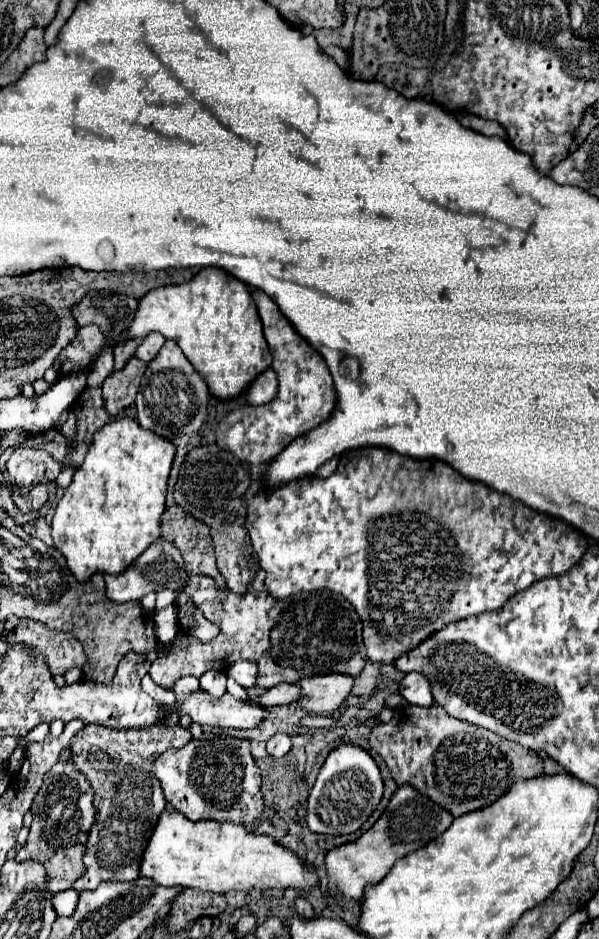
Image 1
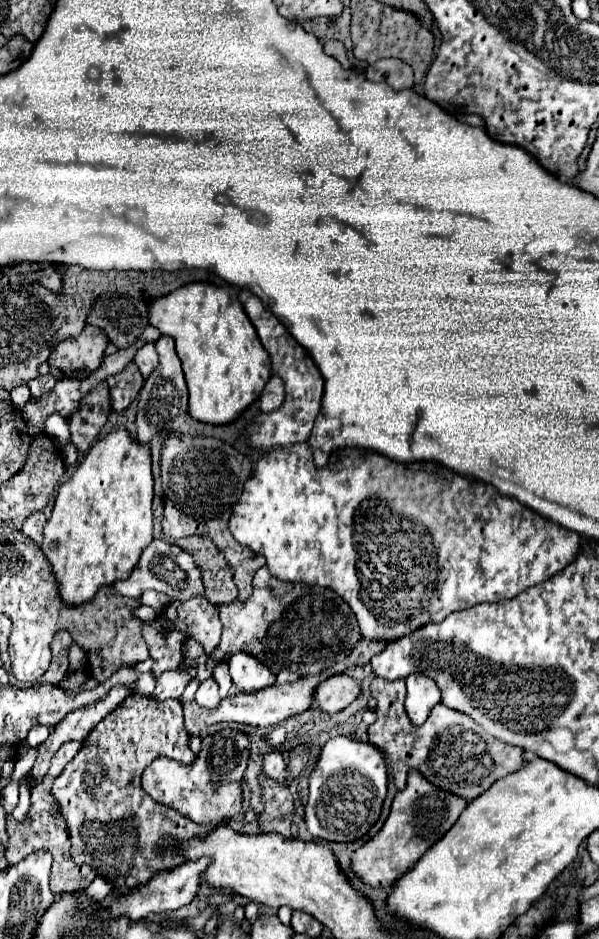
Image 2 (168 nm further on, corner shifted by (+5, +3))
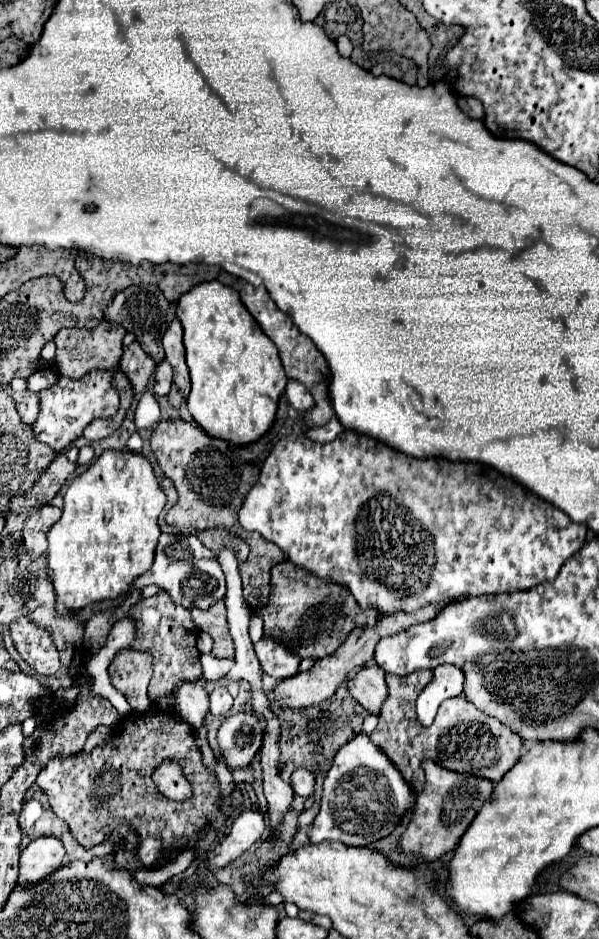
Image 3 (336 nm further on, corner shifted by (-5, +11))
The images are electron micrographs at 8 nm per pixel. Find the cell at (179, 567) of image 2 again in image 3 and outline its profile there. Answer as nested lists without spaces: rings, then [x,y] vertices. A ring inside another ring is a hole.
[[[161,533],[153,567],[133,583],[133,587],[137,589],[143,589],[147,585],[159,585],[169,593],[175,605],[181,605],[185,609],[197,607],[201,611],[207,611],[211,605],[225,597],[225,577],[219,567],[217,555],[209,551],[195,535]]]

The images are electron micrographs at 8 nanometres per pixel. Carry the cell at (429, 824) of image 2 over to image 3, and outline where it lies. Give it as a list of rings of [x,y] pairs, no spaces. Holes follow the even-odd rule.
[[[431,759],[423,761],[423,769],[425,769],[425,777],[427,777],[425,789],[423,789],[423,793],[417,795],[411,823],[399,843],[401,843],[401,851],[415,853],[415,855],[421,853],[421,857],[435,861],[441,855],[455,851],[455,847],[459,845],[459,839],[463,837],[463,833],[475,819],[477,811],[491,797],[495,783],[487,781],[483,777],[449,771],[449,769],[433,763]]]

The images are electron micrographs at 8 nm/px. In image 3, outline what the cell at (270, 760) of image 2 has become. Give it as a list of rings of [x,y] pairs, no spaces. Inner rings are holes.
[[[297,769],[293,775],[291,775],[291,785],[293,785],[293,791],[297,795],[301,795],[303,799],[313,799],[313,793],[315,793],[315,777],[313,773],[305,771],[305,769]]]

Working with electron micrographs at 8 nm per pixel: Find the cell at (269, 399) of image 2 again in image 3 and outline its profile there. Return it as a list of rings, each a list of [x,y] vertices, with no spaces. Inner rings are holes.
[[[289,381],[289,383],[287,383],[285,395],[287,395],[289,403],[291,403],[297,411],[309,411],[309,409],[315,407],[315,399],[313,399],[313,395],[309,393],[309,389],[303,387],[303,385],[297,383],[297,381]]]

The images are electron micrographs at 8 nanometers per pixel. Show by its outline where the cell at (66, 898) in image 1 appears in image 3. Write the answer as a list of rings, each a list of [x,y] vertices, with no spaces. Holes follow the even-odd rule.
[[[188,848],[183,850],[172,862],[168,862],[158,869],[139,869],[139,871],[133,871],[133,875],[139,883],[163,885],[165,881],[169,881],[187,869],[196,858],[196,851]]]

